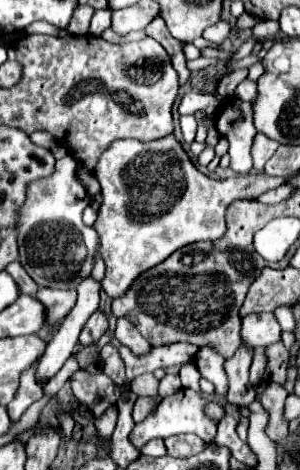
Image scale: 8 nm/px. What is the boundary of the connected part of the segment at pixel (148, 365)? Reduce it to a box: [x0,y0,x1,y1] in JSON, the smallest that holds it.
[111,337,197,381]

